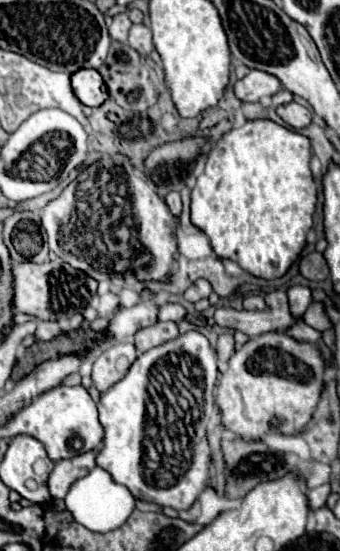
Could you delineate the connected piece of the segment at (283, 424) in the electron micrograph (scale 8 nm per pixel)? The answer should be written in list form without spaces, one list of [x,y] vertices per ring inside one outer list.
[[[284,332],[260,334],[232,354],[228,370],[218,380],[214,398],[222,426],[244,442],[258,442],[266,434],[298,434],[316,410],[322,378],[324,360],[314,344],[298,342]]]

